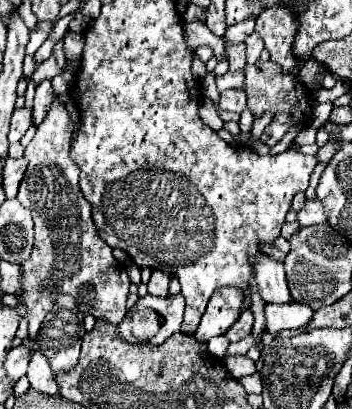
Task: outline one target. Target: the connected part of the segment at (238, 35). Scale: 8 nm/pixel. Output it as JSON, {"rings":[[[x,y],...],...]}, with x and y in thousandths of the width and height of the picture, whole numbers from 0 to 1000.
{"rings":[[[713,42],[713,51],[690,51],[685,61],[662,61],[662,66],[645,66],[645,81],[639,81],[639,95],[645,100],[696,100],[713,81],[719,81],[719,66],[724,66],[724,46],[730,42]]]}

